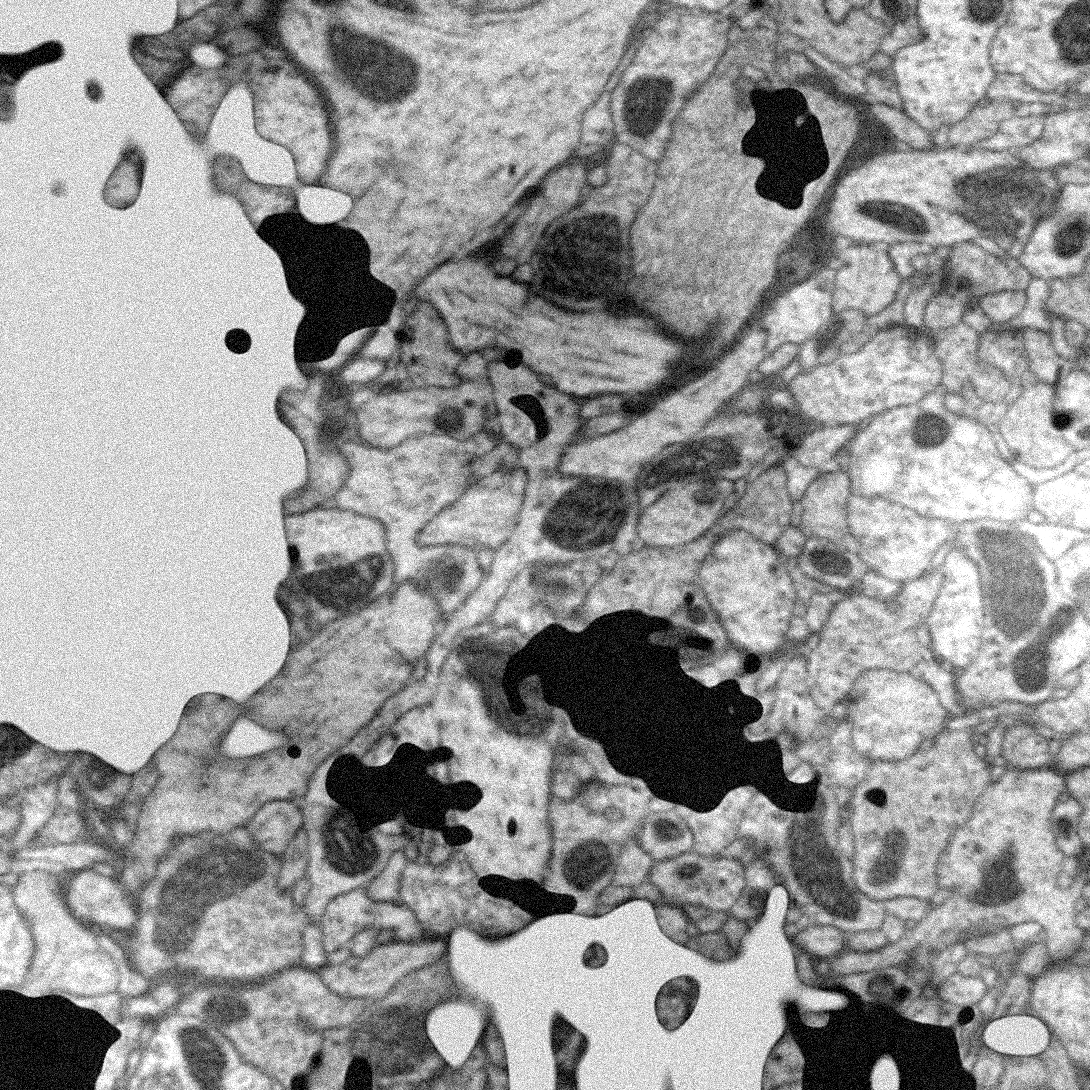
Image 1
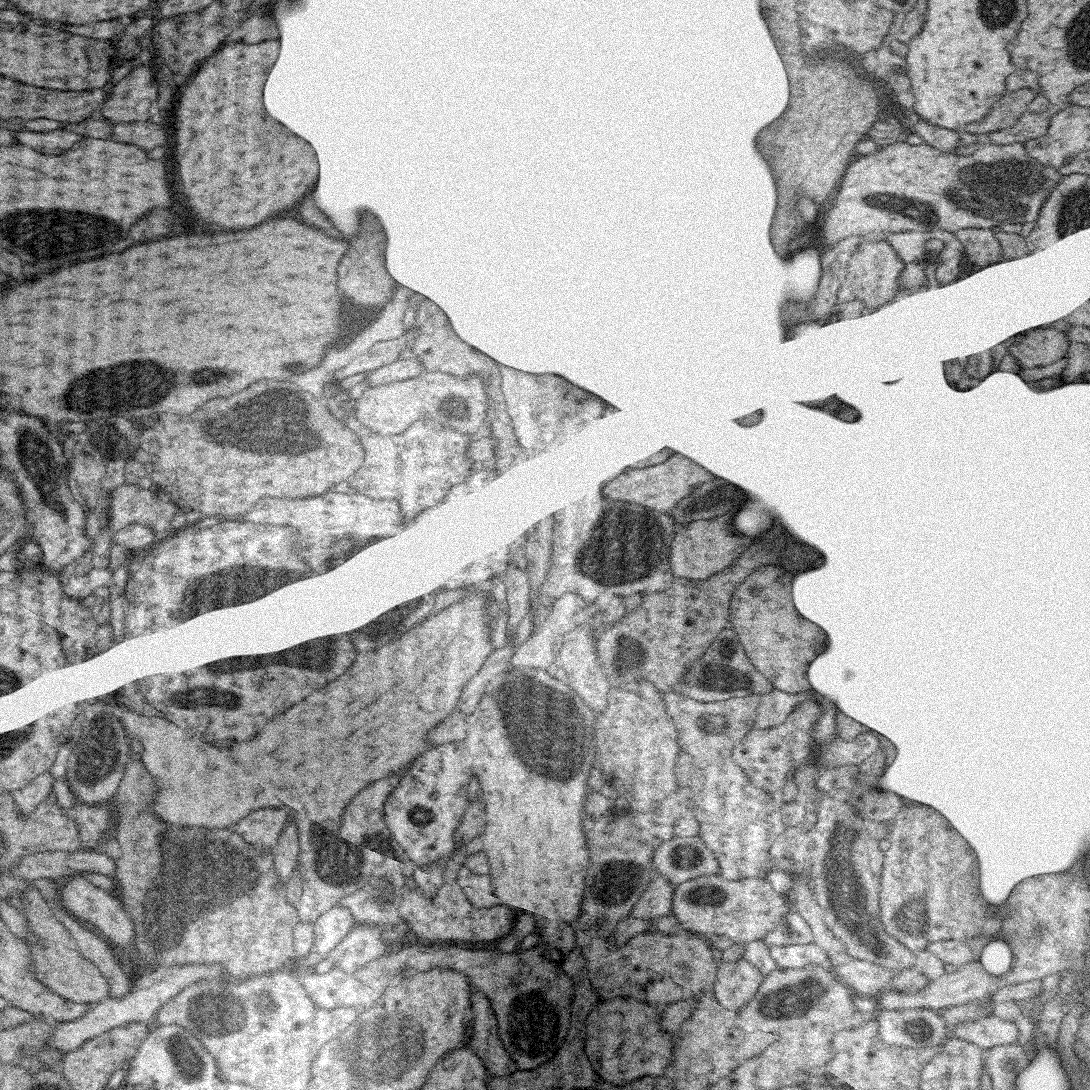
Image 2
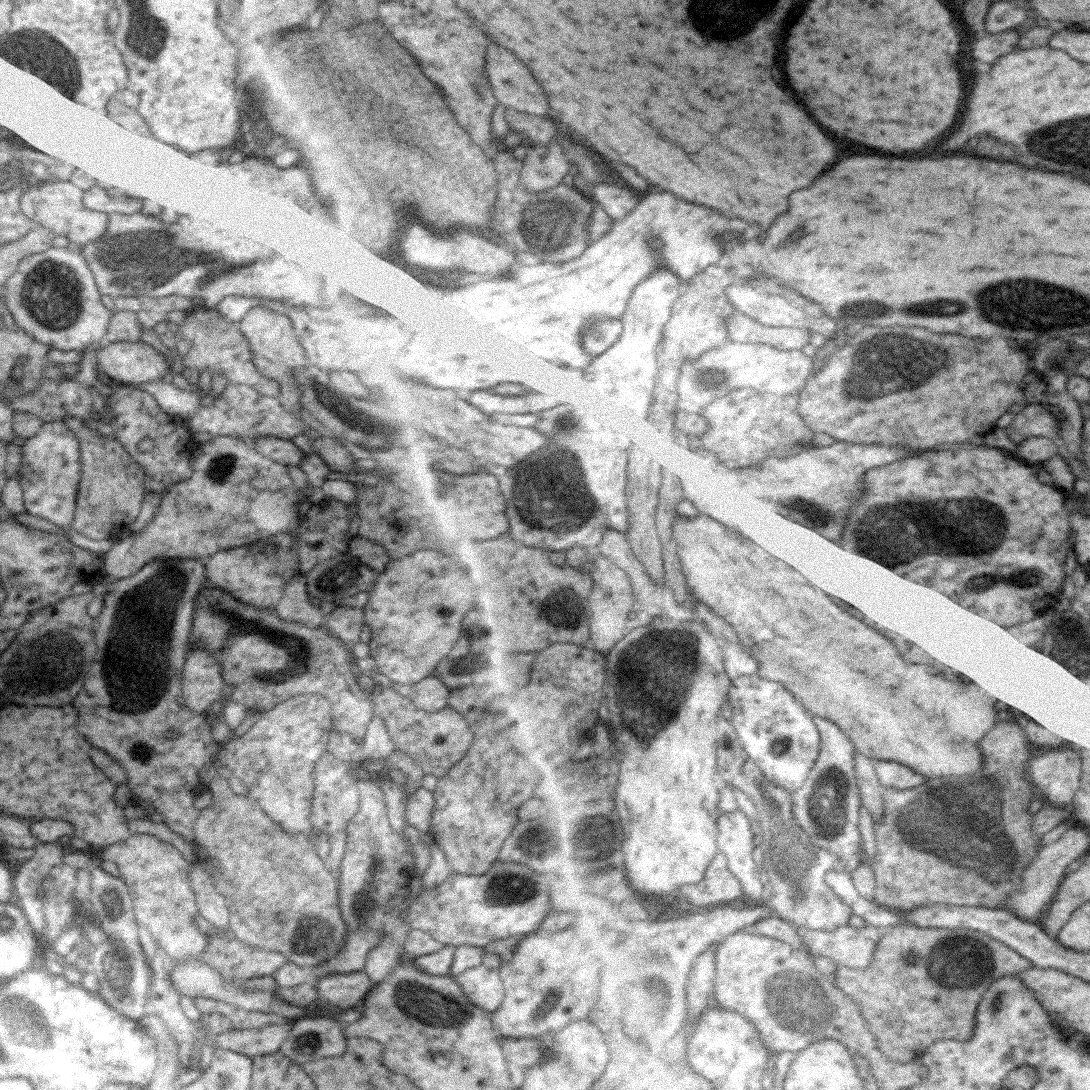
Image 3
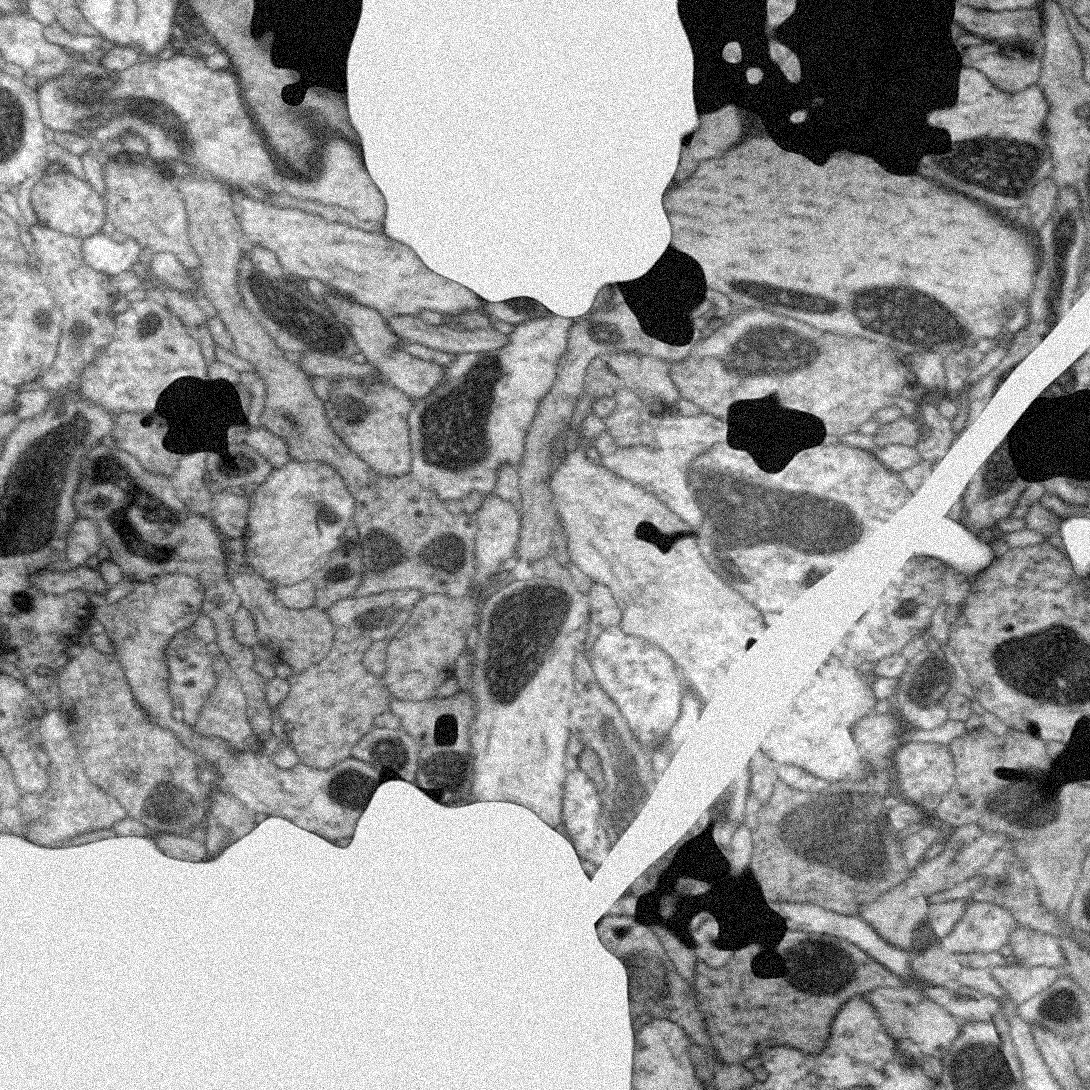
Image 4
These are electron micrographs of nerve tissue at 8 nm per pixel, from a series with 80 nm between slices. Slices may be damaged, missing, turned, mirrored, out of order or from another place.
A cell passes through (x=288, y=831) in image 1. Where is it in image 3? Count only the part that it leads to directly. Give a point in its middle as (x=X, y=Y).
(x=893, y=776)

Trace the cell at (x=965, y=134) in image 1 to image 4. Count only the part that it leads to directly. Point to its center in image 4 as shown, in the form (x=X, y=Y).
(x=67, y=13)

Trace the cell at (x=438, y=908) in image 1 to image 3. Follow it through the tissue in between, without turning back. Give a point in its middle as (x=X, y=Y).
(x=719, y=885)

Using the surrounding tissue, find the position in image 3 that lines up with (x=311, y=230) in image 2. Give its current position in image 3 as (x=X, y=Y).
(x=833, y=177)

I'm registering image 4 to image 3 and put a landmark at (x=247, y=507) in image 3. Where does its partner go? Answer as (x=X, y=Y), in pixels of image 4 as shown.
(x=159, y=379)

